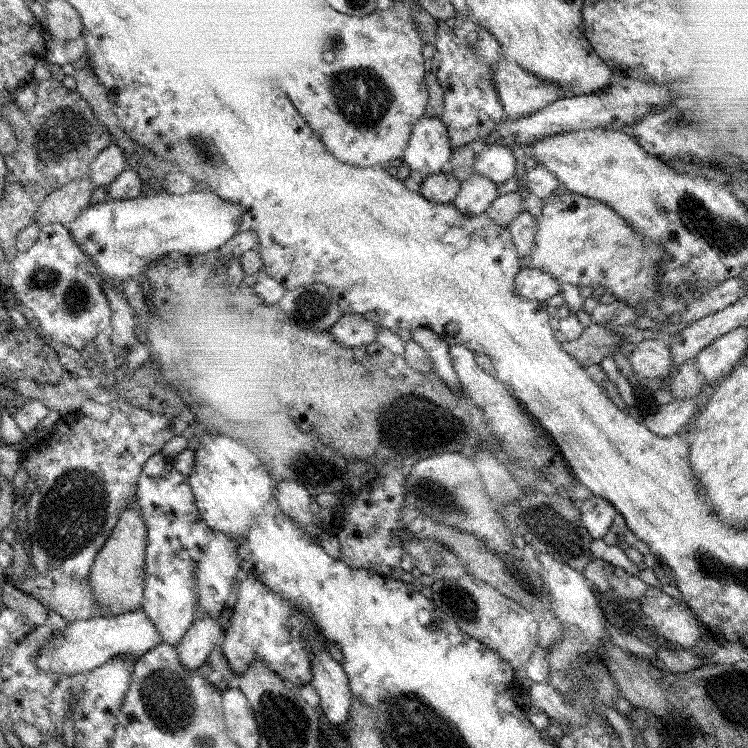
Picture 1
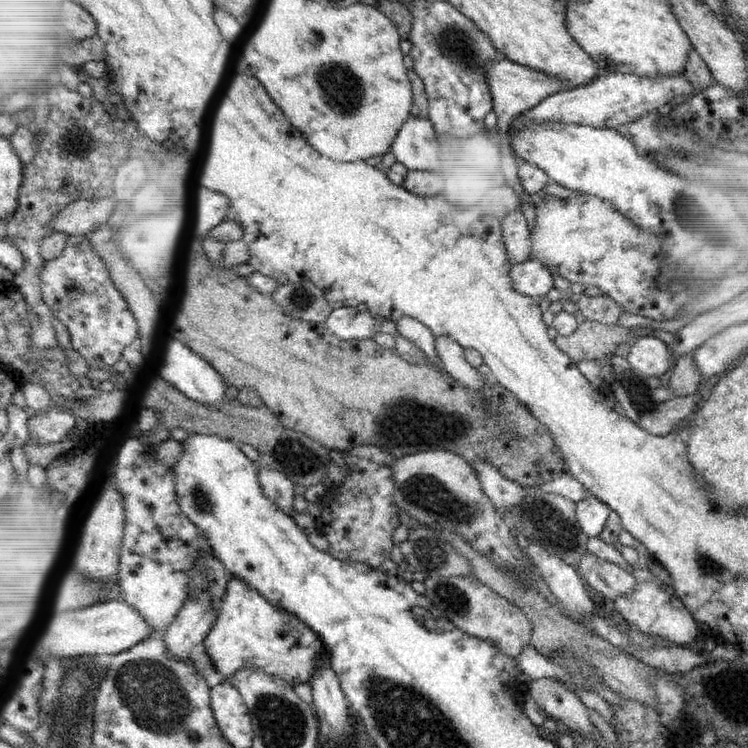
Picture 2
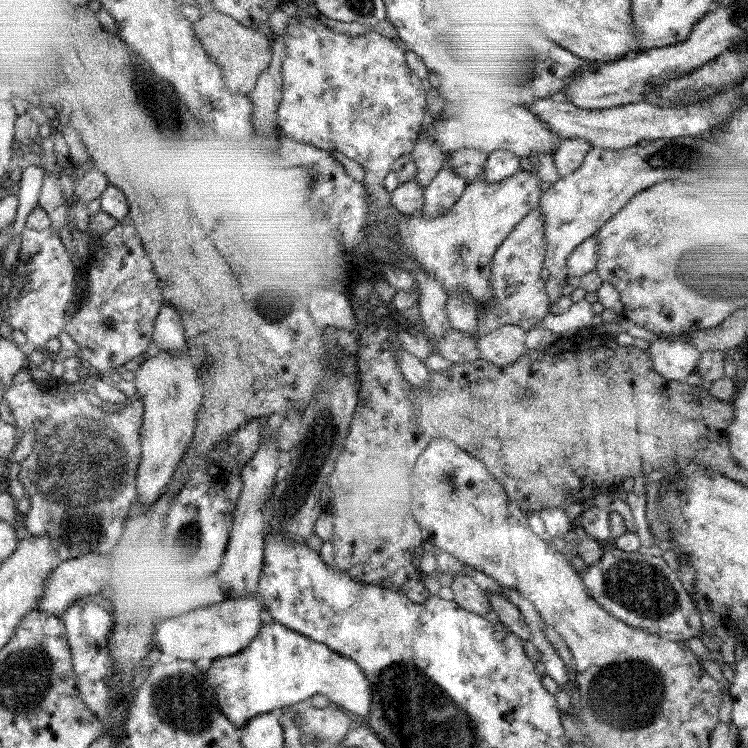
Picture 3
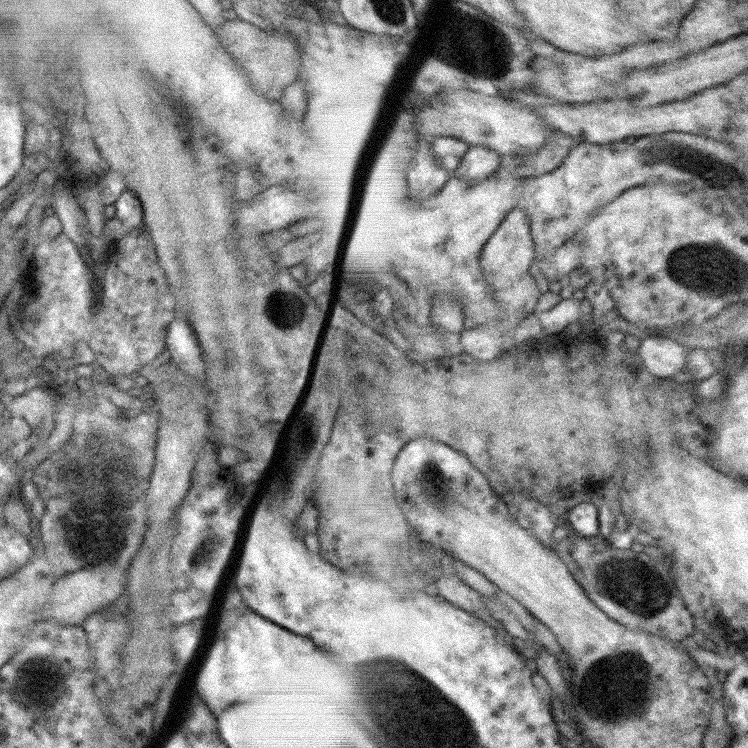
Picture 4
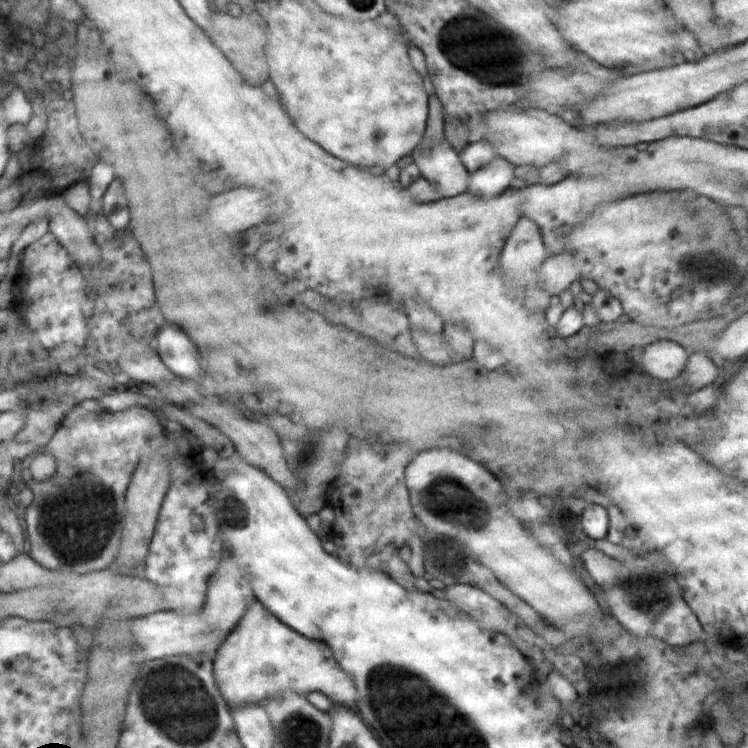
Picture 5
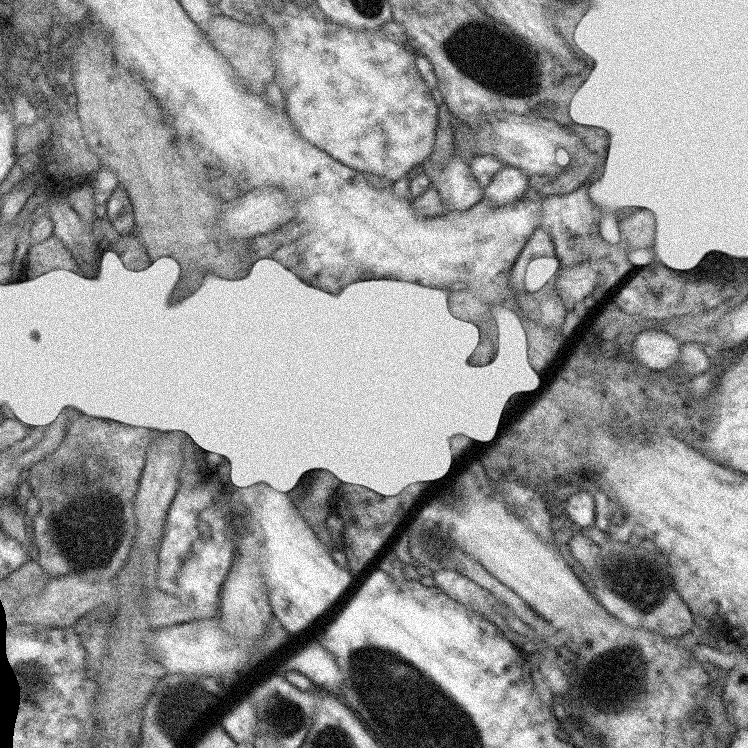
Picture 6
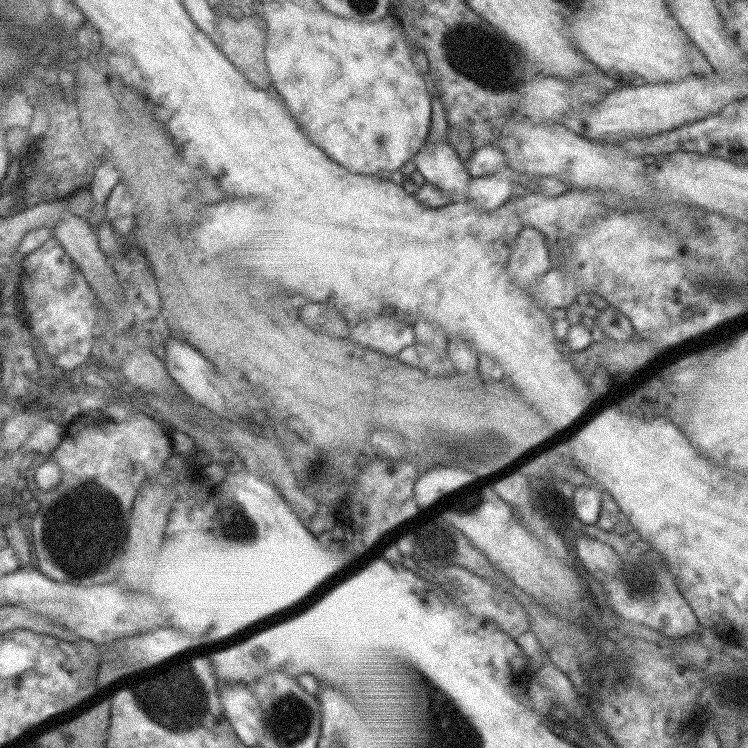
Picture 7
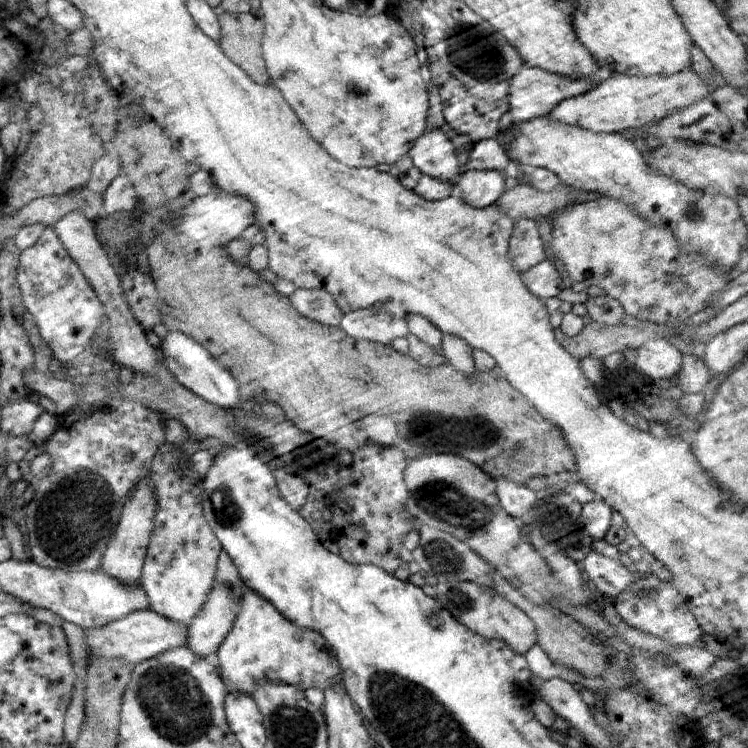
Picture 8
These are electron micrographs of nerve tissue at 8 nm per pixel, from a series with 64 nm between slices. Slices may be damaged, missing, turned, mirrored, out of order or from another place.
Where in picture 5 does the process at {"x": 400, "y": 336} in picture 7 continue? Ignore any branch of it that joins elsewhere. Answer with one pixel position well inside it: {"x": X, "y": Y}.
{"x": 387, "y": 321}

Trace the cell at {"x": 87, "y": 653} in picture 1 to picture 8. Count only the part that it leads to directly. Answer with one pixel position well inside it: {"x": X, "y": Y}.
{"x": 145, "y": 635}

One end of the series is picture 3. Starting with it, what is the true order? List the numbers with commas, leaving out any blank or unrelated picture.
3, 4, 6, 5, 7, 8, 2, 1

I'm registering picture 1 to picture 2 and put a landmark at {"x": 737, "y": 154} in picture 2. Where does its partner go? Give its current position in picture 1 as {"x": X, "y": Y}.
{"x": 742, "y": 156}

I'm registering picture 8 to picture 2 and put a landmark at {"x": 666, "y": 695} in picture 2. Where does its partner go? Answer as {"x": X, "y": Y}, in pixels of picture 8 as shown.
{"x": 669, "y": 696}

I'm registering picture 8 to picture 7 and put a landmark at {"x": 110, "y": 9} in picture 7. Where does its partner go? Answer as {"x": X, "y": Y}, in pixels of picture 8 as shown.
{"x": 109, "y": 6}

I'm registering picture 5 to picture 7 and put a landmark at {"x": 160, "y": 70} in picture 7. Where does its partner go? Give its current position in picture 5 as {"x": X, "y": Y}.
{"x": 158, "y": 67}

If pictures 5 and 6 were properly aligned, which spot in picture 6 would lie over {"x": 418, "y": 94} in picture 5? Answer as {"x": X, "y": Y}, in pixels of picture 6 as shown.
{"x": 427, "y": 103}

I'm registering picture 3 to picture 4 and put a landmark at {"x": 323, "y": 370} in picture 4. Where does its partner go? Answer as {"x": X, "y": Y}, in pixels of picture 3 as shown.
{"x": 336, "y": 375}

